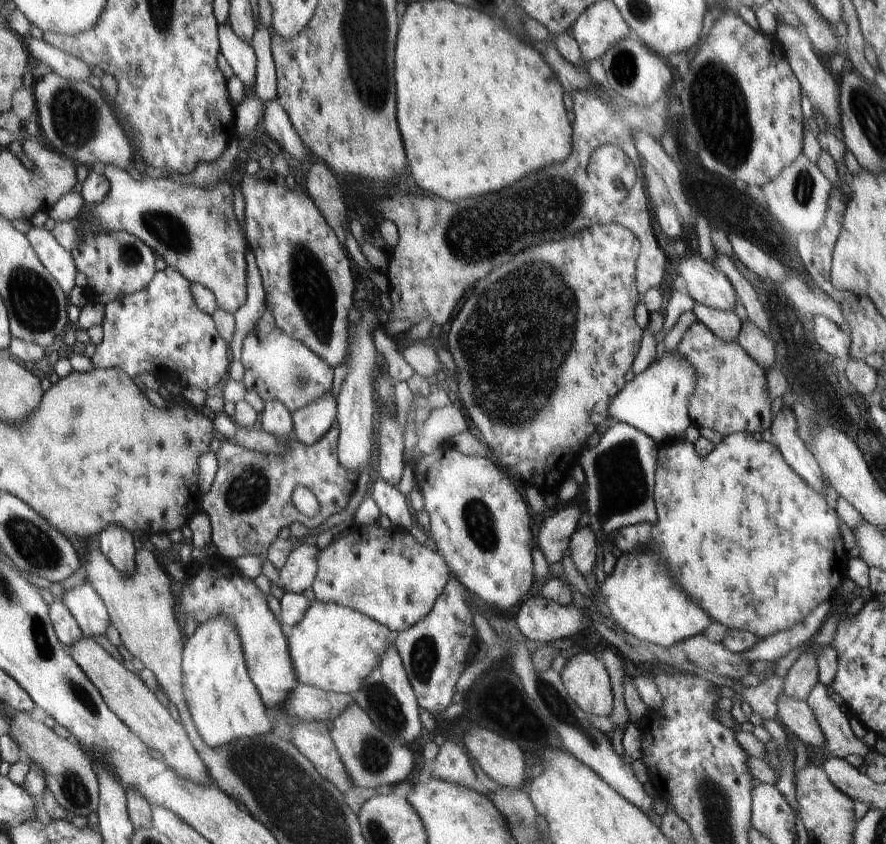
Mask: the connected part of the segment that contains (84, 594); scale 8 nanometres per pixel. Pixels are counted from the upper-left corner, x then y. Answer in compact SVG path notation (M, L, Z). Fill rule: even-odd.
M88 582L65 590L61 602L76 620L84 636L93 638L97 634L105 635L110 622L107 609Z

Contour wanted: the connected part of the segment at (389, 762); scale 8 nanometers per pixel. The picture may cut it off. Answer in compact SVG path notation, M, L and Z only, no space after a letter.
M356 702L346 707L333 722L331 740L349 780L356 789L379 786L390 788L406 780L414 770L415 754L409 748L409 744L384 734Z

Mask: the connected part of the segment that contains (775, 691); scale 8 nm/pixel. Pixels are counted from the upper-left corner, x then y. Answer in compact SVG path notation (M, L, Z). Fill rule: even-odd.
M774 674L766 677L756 688L745 688L740 682L734 680L732 689L741 694L743 701L752 704L753 710L762 719L777 720L777 699L783 693L784 679Z

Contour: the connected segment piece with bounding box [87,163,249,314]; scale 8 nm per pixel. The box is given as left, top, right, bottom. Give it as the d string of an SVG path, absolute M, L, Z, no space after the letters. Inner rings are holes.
M111 163L104 168L103 176L109 181L108 195L102 203L88 205L87 208L94 229L125 231L138 238L190 283L208 288L214 294L217 308L222 311L233 314L247 302L245 257L249 245L234 213L231 178L218 182L214 187L181 186L168 177L154 179L143 176L142 180L134 180L126 169Z

